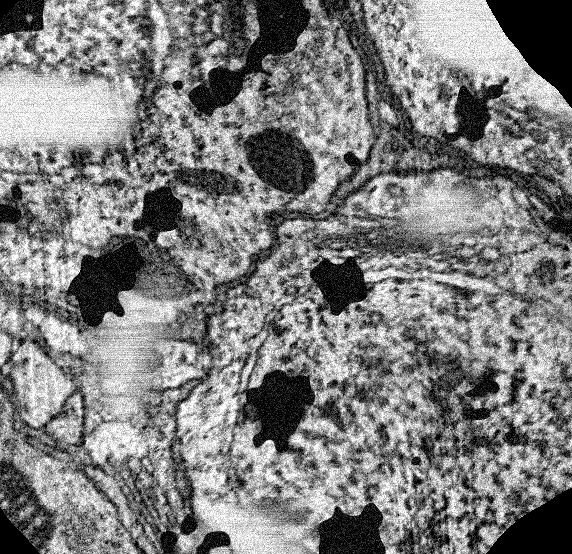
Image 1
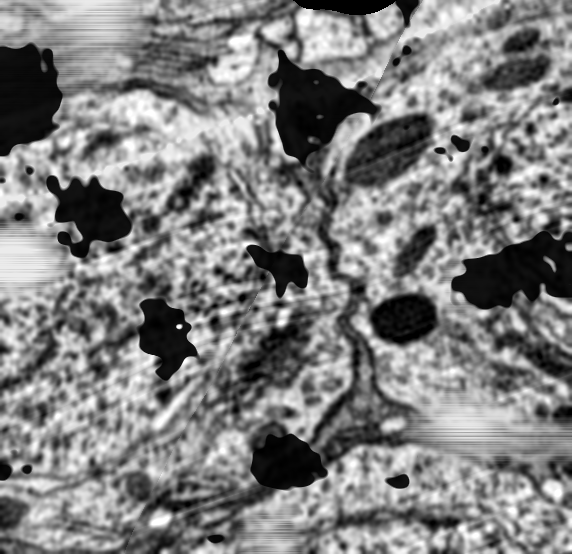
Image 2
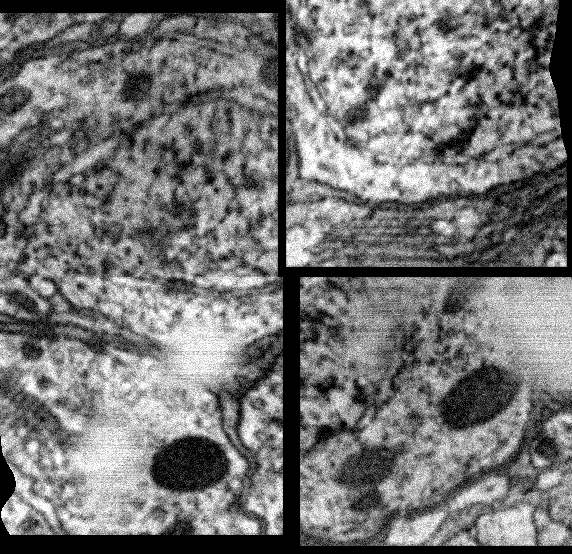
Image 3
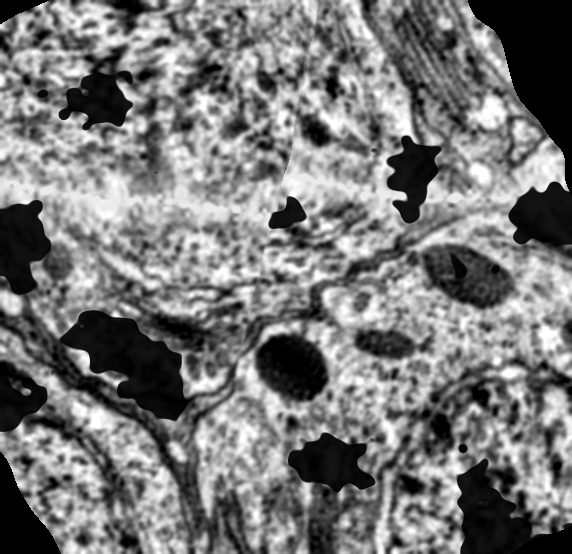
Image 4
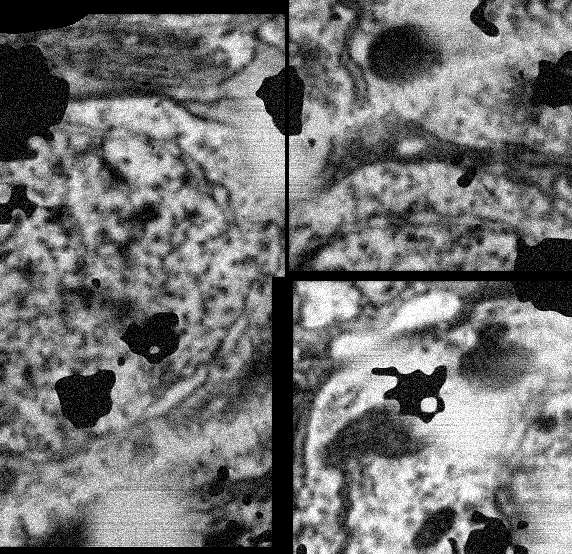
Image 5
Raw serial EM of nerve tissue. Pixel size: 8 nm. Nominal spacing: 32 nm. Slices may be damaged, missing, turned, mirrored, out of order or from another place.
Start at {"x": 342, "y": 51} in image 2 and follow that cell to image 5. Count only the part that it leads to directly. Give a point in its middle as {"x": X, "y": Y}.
{"x": 325, "y": 302}

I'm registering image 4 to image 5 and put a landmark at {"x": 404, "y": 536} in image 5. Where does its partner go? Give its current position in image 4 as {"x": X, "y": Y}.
{"x": 370, "y": 322}

